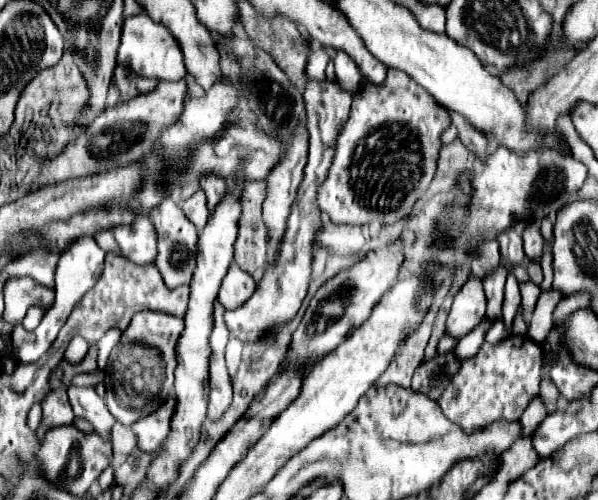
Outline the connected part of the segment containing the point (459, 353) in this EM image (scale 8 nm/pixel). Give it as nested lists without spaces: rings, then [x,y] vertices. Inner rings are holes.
[[[479,324],[479,328],[475,328],[475,332],[471,332],[467,338],[459,340],[457,346],[453,348],[453,356],[455,356],[459,362],[463,362],[463,360],[467,360],[467,358],[473,358],[473,356],[479,352],[479,348],[481,348],[481,344],[483,344],[483,340],[485,340],[485,332],[489,330],[489,326],[491,326],[491,324]]]

